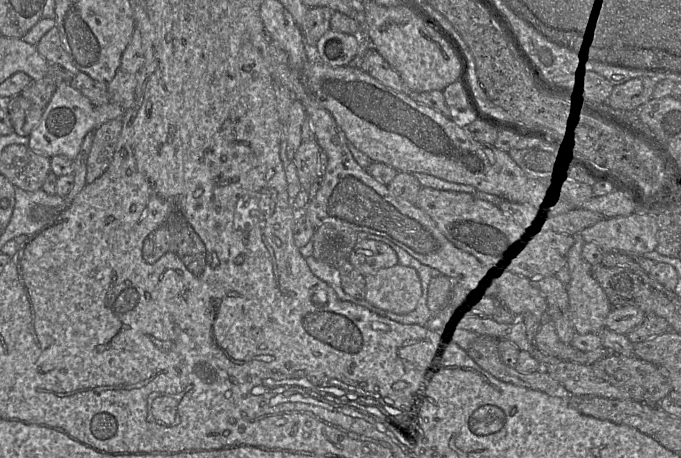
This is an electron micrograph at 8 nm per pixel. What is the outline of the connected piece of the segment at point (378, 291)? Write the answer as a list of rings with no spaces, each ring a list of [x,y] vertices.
[[[397,264],[365,277],[365,300],[373,306],[396,314],[412,312],[422,296],[417,271]]]

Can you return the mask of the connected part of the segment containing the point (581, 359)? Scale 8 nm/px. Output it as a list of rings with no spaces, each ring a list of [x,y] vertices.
[[[550,320],[541,322],[534,337],[534,345],[546,355],[586,365],[593,365],[608,353],[608,350],[604,347],[594,351],[582,352],[571,344],[563,343]]]

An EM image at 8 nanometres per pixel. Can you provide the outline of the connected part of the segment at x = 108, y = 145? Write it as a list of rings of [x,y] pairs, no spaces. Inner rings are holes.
[[[122,118],[108,121],[95,130],[94,139],[87,160],[87,184],[93,183],[109,167],[121,130]]]

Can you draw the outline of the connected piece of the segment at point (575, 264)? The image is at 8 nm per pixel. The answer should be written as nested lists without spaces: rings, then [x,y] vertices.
[[[580,239],[568,253],[566,267],[570,281],[566,286],[569,313],[575,333],[598,333],[612,306],[603,289],[594,278],[591,266],[582,257]]]

